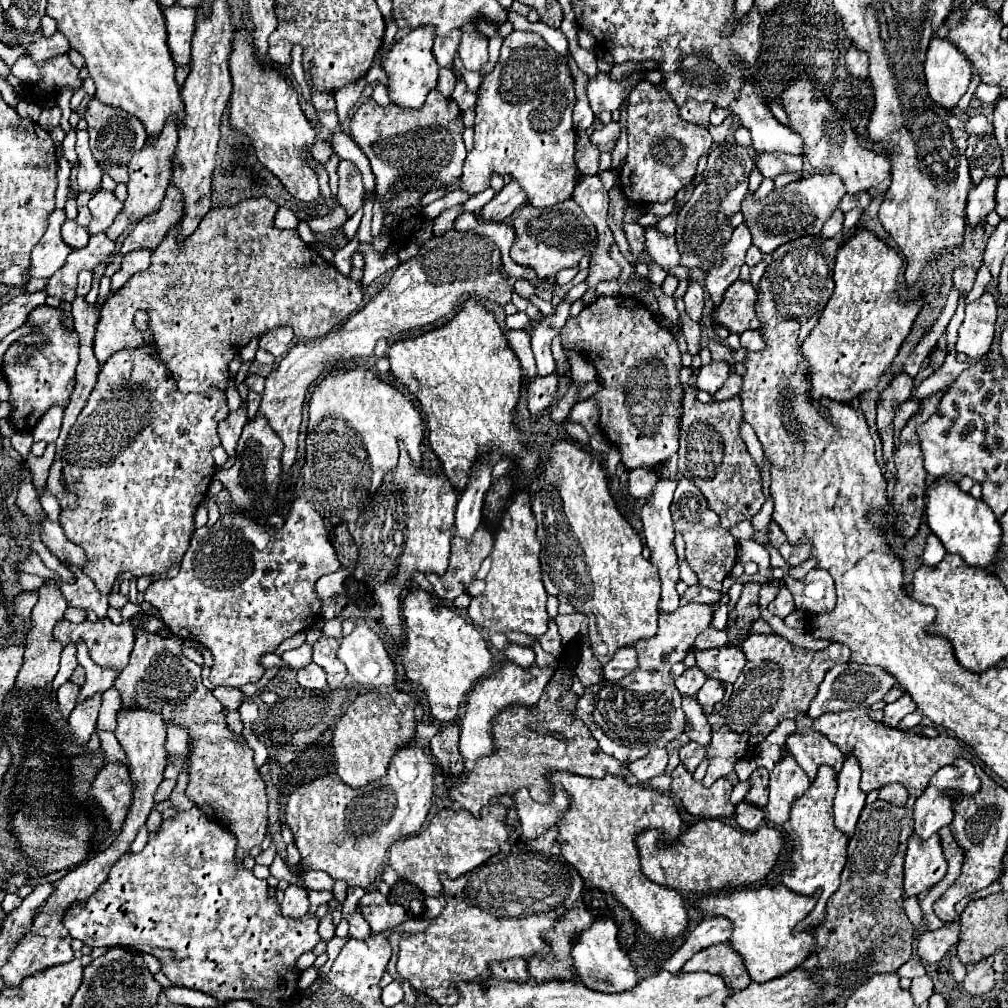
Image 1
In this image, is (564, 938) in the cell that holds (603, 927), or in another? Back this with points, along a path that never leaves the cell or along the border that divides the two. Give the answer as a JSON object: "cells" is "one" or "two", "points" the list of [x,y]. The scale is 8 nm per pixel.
{"cells":"two","points":[[577,981],[578,971],[573,964],[572,948],[577,940],[577,936],[584,930],[588,930],[596,918]]}

